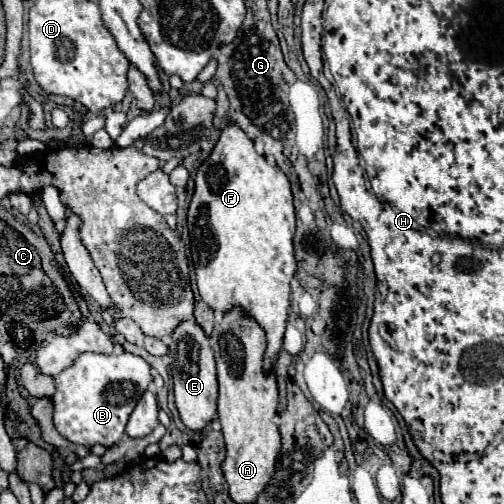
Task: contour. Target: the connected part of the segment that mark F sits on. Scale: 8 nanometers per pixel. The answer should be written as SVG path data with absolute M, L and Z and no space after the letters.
M230 122L220 132L220 138L210 156L204 160L204 164L200 164L194 188L196 190L188 208L188 232L198 292L212 310L226 312L232 306L240 306L256 318L256 322L266 332L268 348L264 358L264 370L268 372L280 352L290 306L290 280L296 272L296 260L292 250L296 214L290 182L276 164L266 162L266 158L254 150L254 142L244 134L244 130Z

